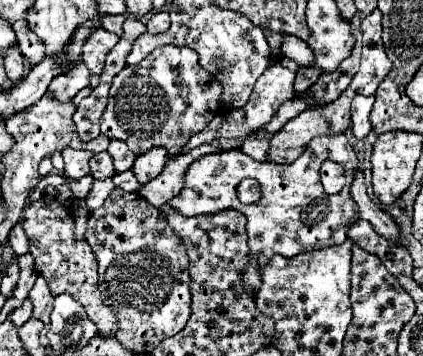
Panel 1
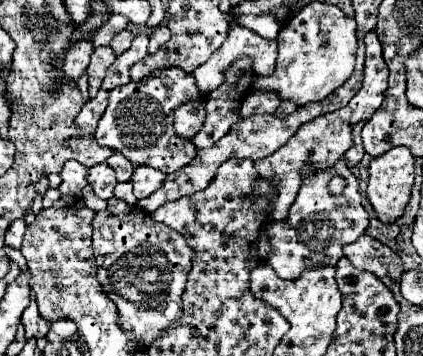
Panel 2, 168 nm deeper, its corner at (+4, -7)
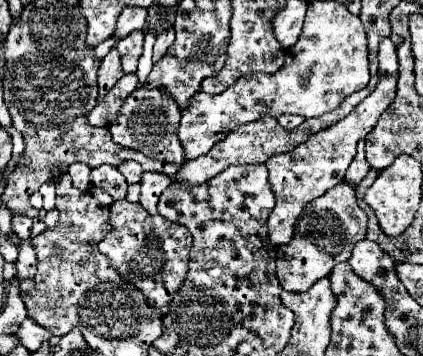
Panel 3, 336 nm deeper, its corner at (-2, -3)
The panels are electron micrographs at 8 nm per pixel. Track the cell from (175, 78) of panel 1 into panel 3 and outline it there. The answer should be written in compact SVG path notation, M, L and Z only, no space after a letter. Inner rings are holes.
M138 88L124 102L122 114L118 116L116 124L110 126L110 132L112 132L112 140L124 148L138 150L144 156L154 158L154 160L172 162L176 166L182 166L184 150L180 148L180 140L176 136L178 124L180 124L180 110L176 108L172 96L168 96L168 92Z

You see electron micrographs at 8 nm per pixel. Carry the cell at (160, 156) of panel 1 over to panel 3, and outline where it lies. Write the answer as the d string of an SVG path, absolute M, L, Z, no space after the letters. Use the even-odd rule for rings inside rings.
M144 172L142 182L140 182L140 186L142 186L140 204L142 204L142 208L146 212L158 214L156 204L158 204L160 194L164 192L164 188L168 188L168 184L172 184L172 180L166 174L160 174L160 172Z

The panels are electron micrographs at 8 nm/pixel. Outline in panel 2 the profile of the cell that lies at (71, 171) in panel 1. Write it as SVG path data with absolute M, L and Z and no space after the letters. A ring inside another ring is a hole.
M68 160L60 172L62 176L62 184L60 184L60 194L70 194L70 196L78 196L80 190L88 184L86 182L86 166L82 166L80 162Z

